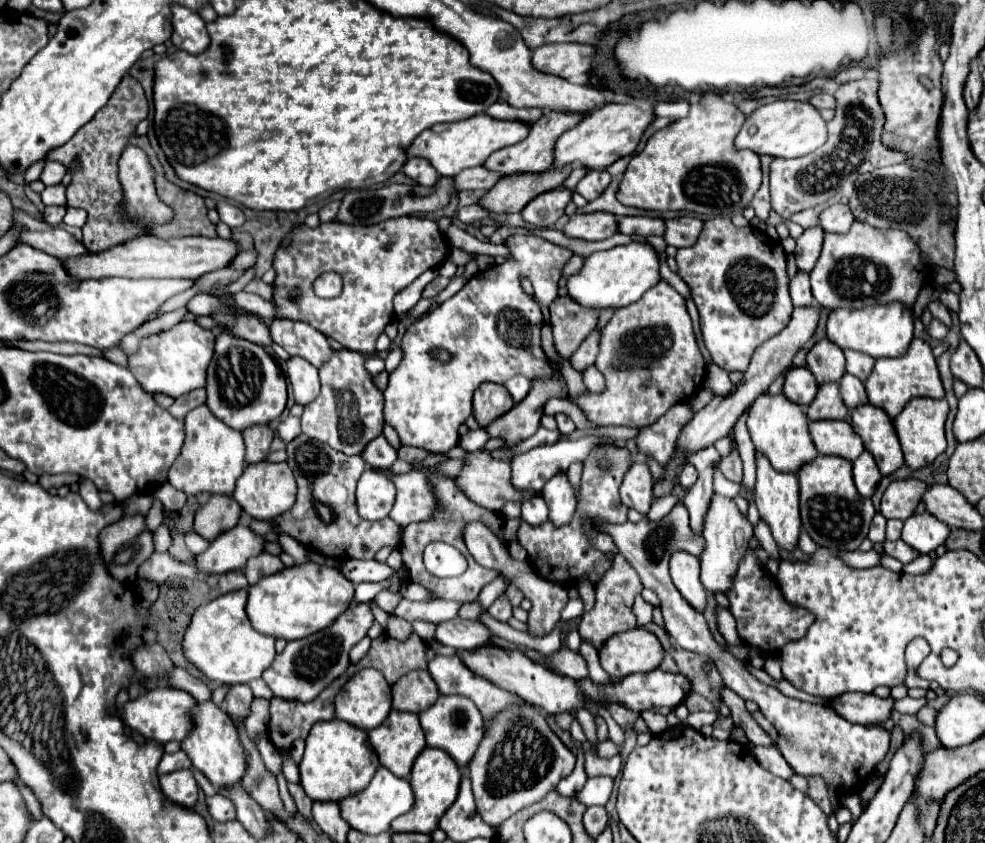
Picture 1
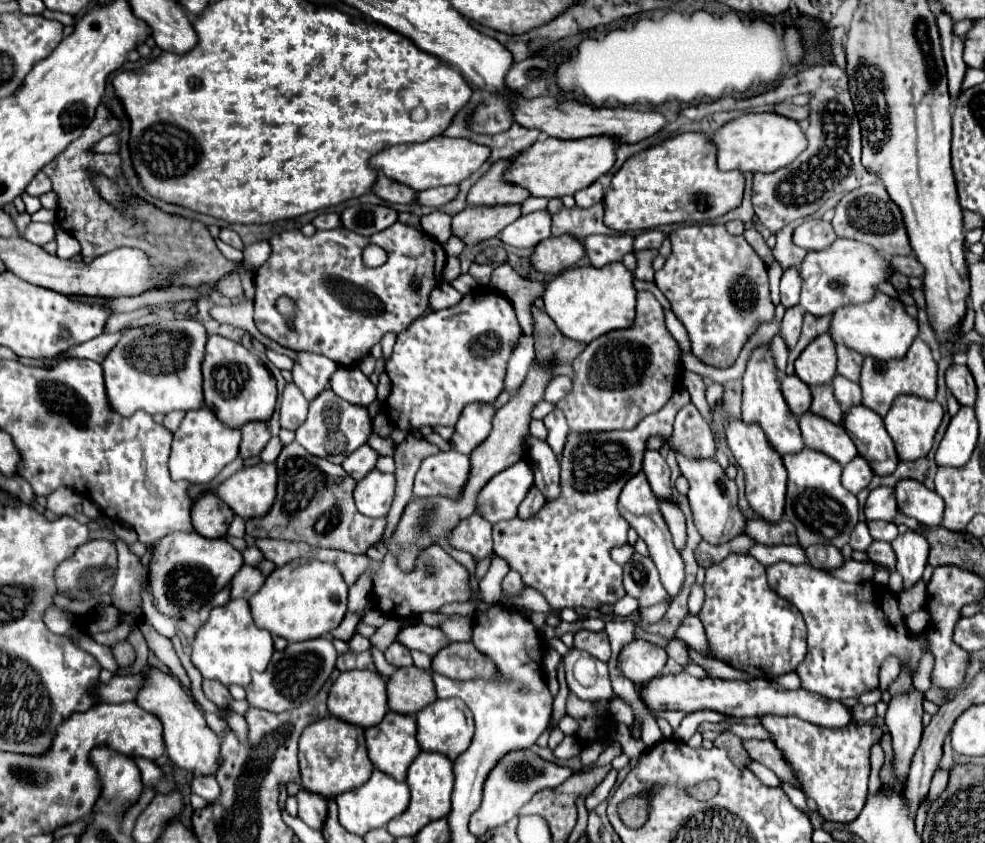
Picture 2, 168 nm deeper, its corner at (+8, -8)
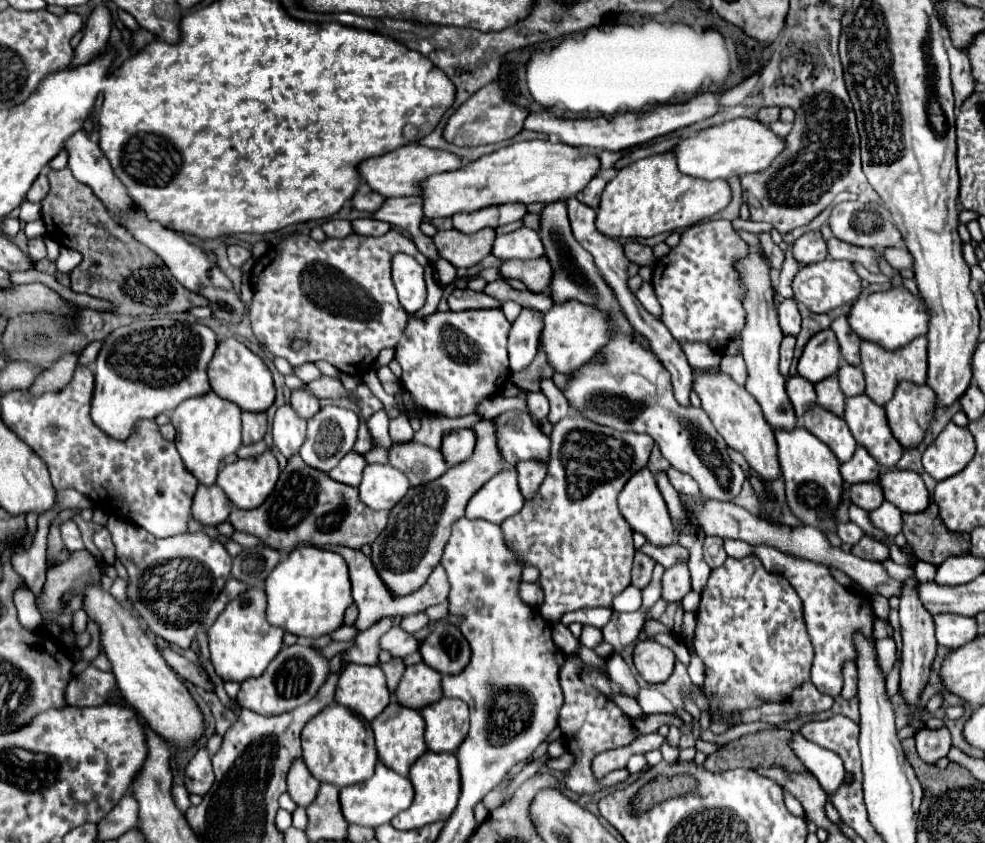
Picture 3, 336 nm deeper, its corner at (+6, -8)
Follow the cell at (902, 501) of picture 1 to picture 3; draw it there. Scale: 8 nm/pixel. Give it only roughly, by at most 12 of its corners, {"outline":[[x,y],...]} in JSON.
{"outline":[[878,482],[852,484],[852,502],[866,512],[884,502]]}

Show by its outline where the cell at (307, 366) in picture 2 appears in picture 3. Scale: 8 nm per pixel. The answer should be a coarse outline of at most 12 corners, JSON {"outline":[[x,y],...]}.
{"outline":[[308,386],[294,390],[290,404],[306,420],[320,410]]}

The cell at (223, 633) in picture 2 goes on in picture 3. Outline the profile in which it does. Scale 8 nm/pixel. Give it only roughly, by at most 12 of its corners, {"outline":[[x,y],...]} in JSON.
{"outline":[[248,588],[208,628],[224,682],[258,678],[282,648],[266,594]]}

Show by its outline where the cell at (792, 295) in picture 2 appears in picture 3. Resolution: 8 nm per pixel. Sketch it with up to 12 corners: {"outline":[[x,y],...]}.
{"outline":[[794,298],[782,300],[778,320],[784,334],[800,332],[800,312]]}

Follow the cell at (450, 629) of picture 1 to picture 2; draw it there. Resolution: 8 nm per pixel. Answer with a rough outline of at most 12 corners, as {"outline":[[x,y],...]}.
{"outline":[[426,624],[402,628],[396,642],[434,656],[450,640]]}

